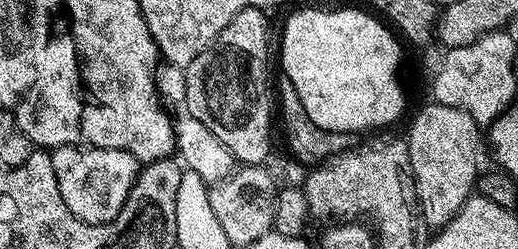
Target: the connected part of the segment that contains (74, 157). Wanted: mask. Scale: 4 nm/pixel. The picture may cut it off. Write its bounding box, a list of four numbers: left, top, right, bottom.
[51,145,138,225]

